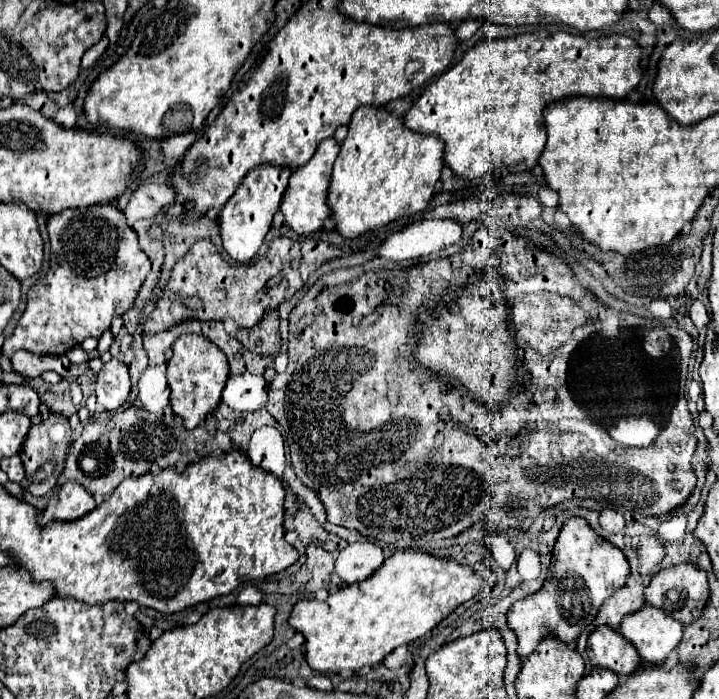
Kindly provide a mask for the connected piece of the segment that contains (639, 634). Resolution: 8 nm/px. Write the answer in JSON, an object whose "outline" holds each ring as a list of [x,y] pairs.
{"outline":[[[645,605],[621,621],[619,633],[637,647],[645,663],[661,665],[667,655],[681,643],[683,625],[675,619],[669,619],[665,611],[657,611],[657,607]]]}

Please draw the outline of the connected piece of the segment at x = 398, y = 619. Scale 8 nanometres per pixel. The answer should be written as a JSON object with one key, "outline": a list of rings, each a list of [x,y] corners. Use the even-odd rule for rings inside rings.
{"outline":[[[399,551],[363,583],[345,585],[325,601],[299,601],[289,615],[289,627],[305,637],[305,659],[313,671],[327,675],[357,671],[381,663],[399,645],[423,637],[483,587],[487,587],[483,577],[453,559]]]}

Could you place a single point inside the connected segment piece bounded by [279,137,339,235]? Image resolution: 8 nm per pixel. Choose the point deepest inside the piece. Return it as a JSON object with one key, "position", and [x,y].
{"position":[304,209]}

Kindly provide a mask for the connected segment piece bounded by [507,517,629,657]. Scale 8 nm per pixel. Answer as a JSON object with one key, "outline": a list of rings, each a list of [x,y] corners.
{"outline":[[[567,517],[561,525],[553,547],[553,561],[543,587],[517,601],[509,613],[507,623],[517,635],[521,657],[529,655],[543,637],[557,635],[561,641],[573,645],[577,637],[593,623],[601,603],[627,583],[629,563],[619,547],[595,533],[583,517]]]}

